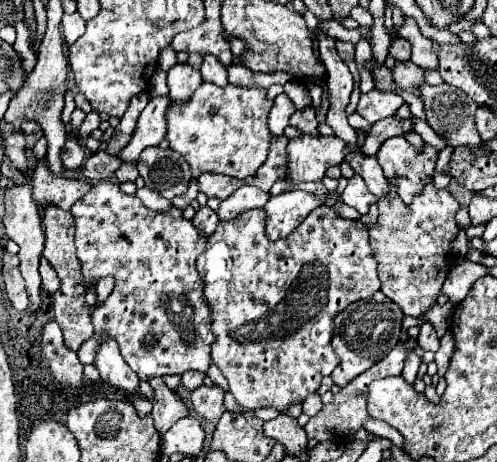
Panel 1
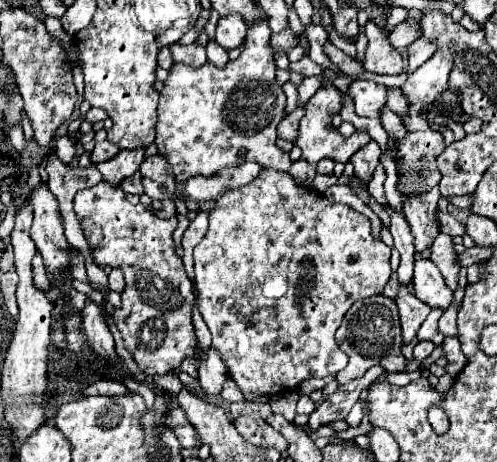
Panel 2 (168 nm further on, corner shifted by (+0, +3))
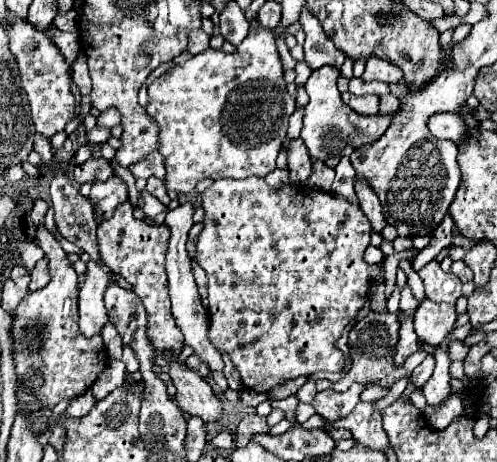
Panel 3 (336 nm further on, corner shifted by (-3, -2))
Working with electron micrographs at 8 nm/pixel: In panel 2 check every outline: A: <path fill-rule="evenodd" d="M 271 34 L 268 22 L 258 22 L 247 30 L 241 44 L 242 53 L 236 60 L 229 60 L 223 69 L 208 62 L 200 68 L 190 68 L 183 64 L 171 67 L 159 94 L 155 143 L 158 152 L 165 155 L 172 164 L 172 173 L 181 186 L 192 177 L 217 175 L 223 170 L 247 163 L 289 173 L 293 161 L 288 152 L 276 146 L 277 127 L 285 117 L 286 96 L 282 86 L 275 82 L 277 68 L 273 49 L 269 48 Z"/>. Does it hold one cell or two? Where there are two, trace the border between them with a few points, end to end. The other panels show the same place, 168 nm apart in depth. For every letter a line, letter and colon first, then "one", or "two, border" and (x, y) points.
A: one

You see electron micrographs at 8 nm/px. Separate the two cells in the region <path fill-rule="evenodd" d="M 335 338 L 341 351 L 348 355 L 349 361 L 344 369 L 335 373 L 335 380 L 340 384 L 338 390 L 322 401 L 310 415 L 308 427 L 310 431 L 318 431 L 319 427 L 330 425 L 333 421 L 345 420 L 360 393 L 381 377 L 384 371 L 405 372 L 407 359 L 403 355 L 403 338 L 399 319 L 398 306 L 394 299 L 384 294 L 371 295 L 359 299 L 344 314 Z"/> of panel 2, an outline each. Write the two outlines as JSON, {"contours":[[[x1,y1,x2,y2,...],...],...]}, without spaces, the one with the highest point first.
{"contours":[[[384,294,359,299,344,314,335,338,349,361,344,369,335,373,335,380,343,385,362,377,372,366,379,365,388,372,405,372,407,359,403,355,403,338,398,306]],[[379,365,372,366,362,377,339,385,340,387,333,395,322,401,318,408,314,408,307,423,310,431,318,431,319,427,329,426,333,421,345,420,354,404,359,400,360,393,373,381,379,379,384,371,385,369]]]}

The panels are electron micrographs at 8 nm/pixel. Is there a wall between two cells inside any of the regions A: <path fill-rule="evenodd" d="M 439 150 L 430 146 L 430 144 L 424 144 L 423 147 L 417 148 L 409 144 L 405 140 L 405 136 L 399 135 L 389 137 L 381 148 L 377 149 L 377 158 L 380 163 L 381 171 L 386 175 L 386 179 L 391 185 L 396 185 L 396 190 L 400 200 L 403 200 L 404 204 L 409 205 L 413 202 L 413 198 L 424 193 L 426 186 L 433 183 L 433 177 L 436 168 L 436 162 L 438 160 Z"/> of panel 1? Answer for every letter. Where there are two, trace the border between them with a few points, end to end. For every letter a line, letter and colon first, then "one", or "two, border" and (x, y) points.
A: one

